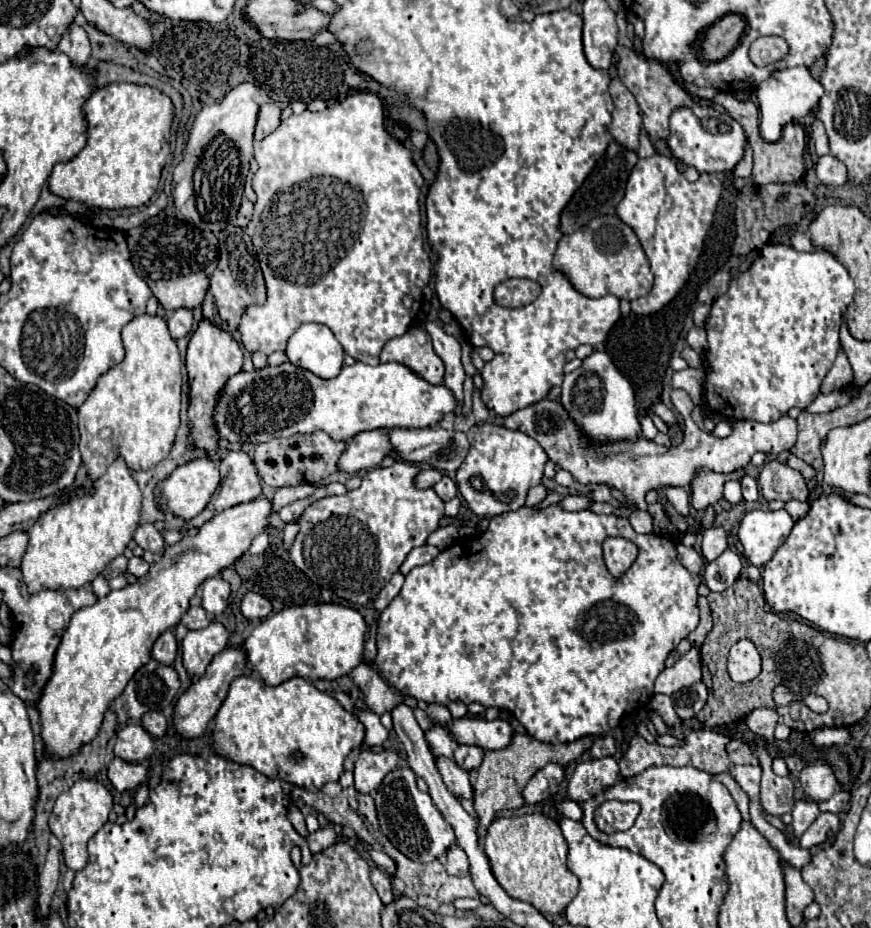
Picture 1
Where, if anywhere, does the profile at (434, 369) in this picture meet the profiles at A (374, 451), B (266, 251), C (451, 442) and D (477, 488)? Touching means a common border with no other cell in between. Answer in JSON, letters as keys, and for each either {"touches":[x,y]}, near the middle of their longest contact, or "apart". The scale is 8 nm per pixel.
{"A":"apart","B":{"touches":[386,343]},"C":"apart","D":"apart"}

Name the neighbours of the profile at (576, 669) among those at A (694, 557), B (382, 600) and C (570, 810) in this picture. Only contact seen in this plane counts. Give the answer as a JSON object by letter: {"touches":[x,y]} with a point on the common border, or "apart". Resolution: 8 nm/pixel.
{"A":{"touches":[681,561]},"B":{"touches":[395,597]},"C":"apart"}

